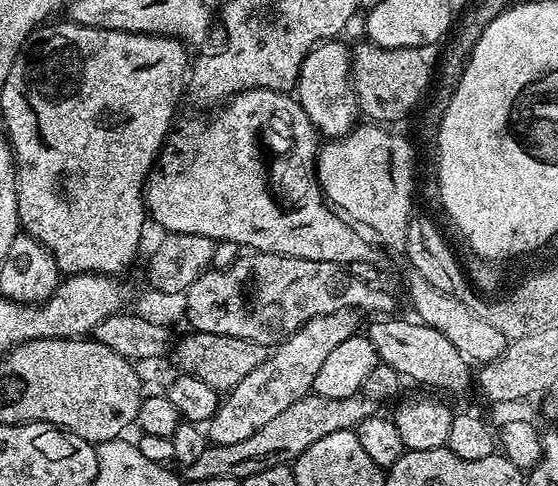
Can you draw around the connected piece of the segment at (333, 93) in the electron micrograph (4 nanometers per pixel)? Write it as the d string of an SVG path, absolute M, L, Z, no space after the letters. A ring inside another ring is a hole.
M339 38L325 40L305 56L294 87L299 105L305 110L309 122L313 122L316 132L327 138L350 132L361 116L355 91L351 89L351 52L341 41Z

